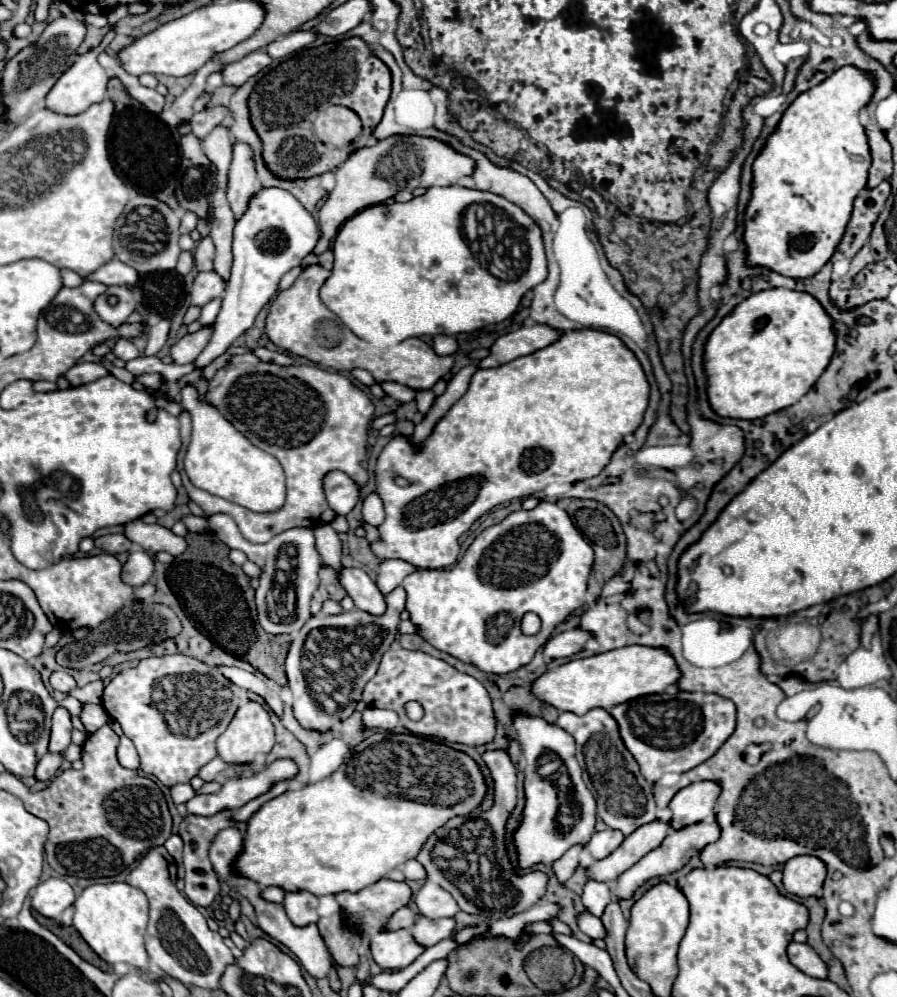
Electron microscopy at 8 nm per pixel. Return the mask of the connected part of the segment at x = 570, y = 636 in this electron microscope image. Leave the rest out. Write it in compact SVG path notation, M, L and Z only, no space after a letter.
M568 629L568 631L562 631L560 635L552 637L546 647L544 647L544 655L550 657L550 659L564 659L564 657L572 657L576 653L580 653L588 639L592 639L594 635L588 633L586 629Z

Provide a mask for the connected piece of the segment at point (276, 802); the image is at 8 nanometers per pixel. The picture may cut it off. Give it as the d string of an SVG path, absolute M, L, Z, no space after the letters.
M376 731L352 749L352 757L358 757L358 767L364 767L358 771L358 777L352 773L348 777L346 769L340 767L330 777L300 791L286 791L260 807L248 821L244 853L236 863L244 877L258 881L262 887L280 885L284 891L306 889L316 897L340 891L356 893L386 877L404 861L414 859L426 839L452 817L474 813L488 791L482 769L470 755L430 737Z

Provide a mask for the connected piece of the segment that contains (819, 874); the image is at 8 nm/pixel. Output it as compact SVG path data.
M798 855L784 865L784 887L798 897L820 897L826 879L826 863L814 855Z

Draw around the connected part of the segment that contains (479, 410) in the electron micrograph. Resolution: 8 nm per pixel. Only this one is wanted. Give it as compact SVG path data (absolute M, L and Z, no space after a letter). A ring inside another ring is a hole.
M578 329L578 331L566 331L560 335L560 339L552 345L548 345L546 349L540 349L532 355L526 357L518 357L506 365L494 367L494 369L478 369L470 381L468 391L452 405L452 409L436 423L434 431L430 433L430 437L424 443L424 451L422 453L414 453L408 439L406 437L394 437L384 451L378 457L378 467L376 467L376 475L378 475L378 495L384 501L384 509L386 509L386 521L378 527L380 531L380 541L372 543L372 551L376 553L376 557L380 561L384 559L402 559L412 563L418 569L442 569L442 567L450 567L460 551L458 545L458 537L470 529L470 525L484 515L486 511L490 511L492 507L510 501L514 497L524 497L536 491L546 489L550 483L576 483L576 481L584 481L588 477L594 477L596 473L600 473L600 469L604 469L604 465L608 465L612 453L622 445L624 437L634 433L644 417L644 411L648 409L648 401L650 401L650 385L648 379L644 375L644 369L640 365L640 361L636 359L636 355L624 345L624 341L612 333L606 331L596 331L596 329ZM396 477L404 477L410 481L408 487L400 487L396 485Z

